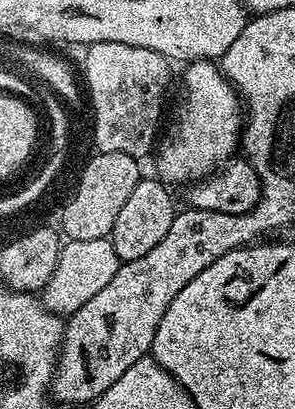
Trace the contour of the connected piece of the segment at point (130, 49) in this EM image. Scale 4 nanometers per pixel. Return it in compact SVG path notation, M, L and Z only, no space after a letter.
M104 41L103 43L91 43L85 48L86 51L86 81L84 77L84 87L88 92L90 90L90 97L88 93L88 103L94 106L94 143L98 151L104 153L128 153L136 160L141 160L142 155L146 155L155 150L156 140L160 135L160 127L158 131L158 122L162 119L162 102L166 99L166 86L170 83L170 67L172 67L171 60L165 59L160 53L152 53L152 49L140 49L132 45L120 45L116 41Z

